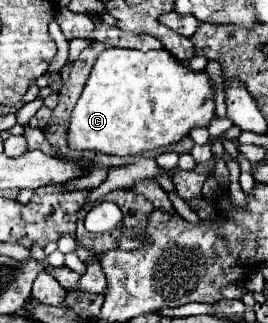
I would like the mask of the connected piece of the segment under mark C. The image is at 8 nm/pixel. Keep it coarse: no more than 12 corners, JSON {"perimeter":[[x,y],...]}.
{"perimeter":[[109,47],[71,149],[139,155],[215,117],[207,73]]}

